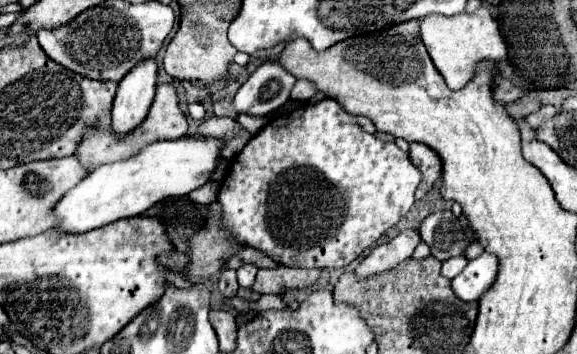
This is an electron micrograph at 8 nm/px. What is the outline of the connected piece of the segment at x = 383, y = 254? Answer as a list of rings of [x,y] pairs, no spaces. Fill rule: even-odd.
[[[403,230],[399,236],[389,240],[389,244],[375,246],[371,250],[371,254],[365,256],[363,262],[355,268],[357,278],[365,280],[365,278],[371,278],[375,274],[395,268],[403,260],[411,258],[411,254],[419,242],[421,242],[421,236],[415,230]]]

